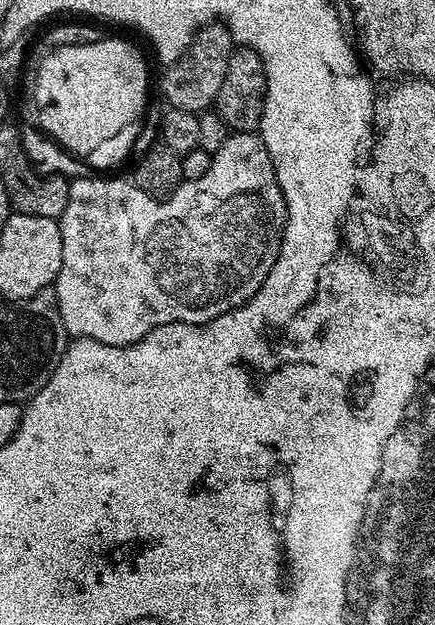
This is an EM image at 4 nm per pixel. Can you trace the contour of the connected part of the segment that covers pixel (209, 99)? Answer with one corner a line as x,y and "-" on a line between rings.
217,21
207,23
195,35
194,40
190,43
190,48
176,62
169,64
161,72
166,103
170,107
195,113
202,113
213,108
220,93
221,85
224,84
229,57
233,54
235,48
236,44
227,27
222,26

